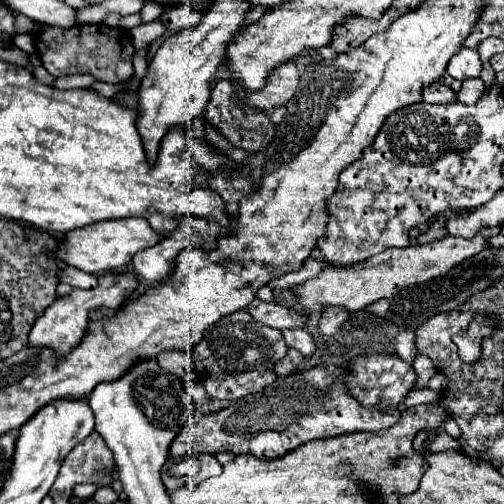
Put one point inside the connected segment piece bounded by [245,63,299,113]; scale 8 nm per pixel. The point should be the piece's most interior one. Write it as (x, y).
(281, 85)

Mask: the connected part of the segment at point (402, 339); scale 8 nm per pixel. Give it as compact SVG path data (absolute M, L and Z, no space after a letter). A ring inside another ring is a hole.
M401 331L401 333L395 337L395 351L397 351L397 355L399 355L403 361L413 363L415 355L417 355L415 333L413 333L413 331Z

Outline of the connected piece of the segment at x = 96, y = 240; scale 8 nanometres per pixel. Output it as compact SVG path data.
M141 217L113 219L113 221L101 221L101 223L93 223L93 225L69 231L67 239L61 243L57 255L67 265L73 265L91 275L99 275L103 271L111 271L121 265L129 265L135 253L159 243L159 239L163 239L163 237L151 229L147 219L141 219Z

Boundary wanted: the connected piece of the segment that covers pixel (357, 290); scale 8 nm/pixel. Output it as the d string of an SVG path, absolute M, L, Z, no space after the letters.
M481 231L481 235L475 235L473 239L463 239L463 237L443 237L441 241L427 243L427 245L417 245L417 247L405 247L405 249L387 249L367 261L355 263L351 267L325 267L317 277L295 285L293 295L303 303L309 313L323 311L327 305L341 305L347 307L349 311L359 311L365 309L367 305L379 301L379 299L389 299L397 295L401 289L409 285L419 285L427 283L435 277L445 275L449 269L453 269L457 263L461 263L467 257L477 255L487 247L487 237L491 237L491 231Z

